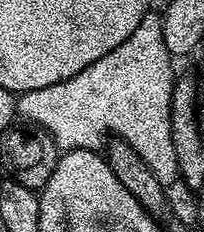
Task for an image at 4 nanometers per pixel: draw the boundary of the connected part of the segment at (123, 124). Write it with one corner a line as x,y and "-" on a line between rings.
147,20
139,24
136,32
132,32
132,36
124,40
124,44
116,44
116,48
108,52
108,56
100,56
100,60
76,72
76,76
60,84
48,84
48,88
21,91
17,95
17,117
35,126
44,127
52,136
54,145
62,152
78,149
101,151
107,141
106,134
114,134
110,136
136,148
140,160
148,164
150,171
163,184
170,184
173,178
179,177
170,120
176,74
173,64
170,63
173,62
172,55
164,44
161,21
152,22

